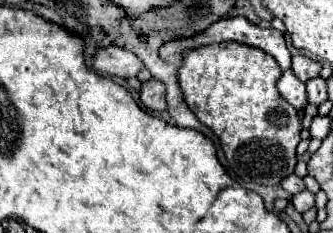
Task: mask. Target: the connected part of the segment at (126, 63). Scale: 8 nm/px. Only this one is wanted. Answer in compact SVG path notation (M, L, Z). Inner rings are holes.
M119 46L99 48L93 56L93 70L105 76L119 76L119 78L137 76L141 68L143 68L143 62L135 54Z

